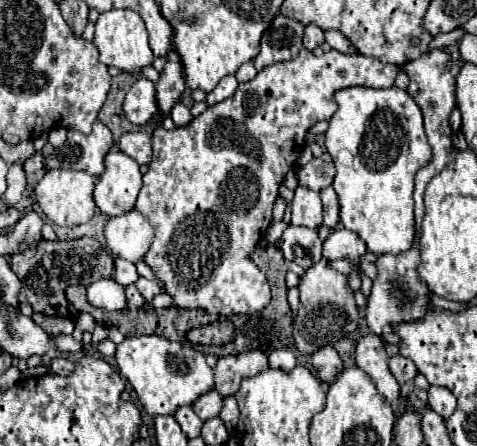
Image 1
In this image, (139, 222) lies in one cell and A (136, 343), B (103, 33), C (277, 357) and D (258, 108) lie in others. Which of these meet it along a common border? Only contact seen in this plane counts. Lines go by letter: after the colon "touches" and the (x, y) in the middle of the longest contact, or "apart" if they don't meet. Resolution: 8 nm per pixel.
A: apart
B: apart
C: apart
D: touches (150, 224)

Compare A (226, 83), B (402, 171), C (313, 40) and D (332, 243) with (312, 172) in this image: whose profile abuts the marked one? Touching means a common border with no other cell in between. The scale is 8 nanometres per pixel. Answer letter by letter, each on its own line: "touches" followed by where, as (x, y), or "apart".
A: apart
B: touches (333, 165)
C: apart
D: apart

